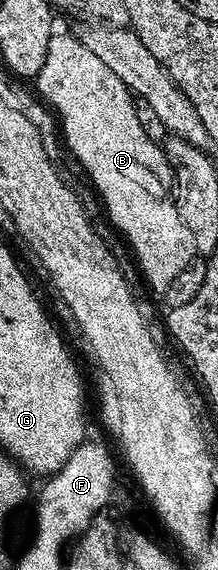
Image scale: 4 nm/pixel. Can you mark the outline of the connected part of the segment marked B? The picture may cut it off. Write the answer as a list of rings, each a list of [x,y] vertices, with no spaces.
[[[55,32],[48,40],[48,56],[44,56],[44,68],[40,68],[36,85],[50,101],[51,108],[58,110],[66,146],[74,153],[75,160],[86,169],[90,177],[89,185],[96,191],[109,225],[121,235],[125,245],[132,251],[133,261],[145,285],[164,292],[168,284],[172,284],[170,276],[177,276],[184,269],[184,264],[189,263],[184,250],[186,234],[174,207],[172,171],[166,160],[166,151],[159,143],[150,140],[140,128],[136,120],[135,99],[130,89],[120,80],[120,76],[116,76],[116,72],[112,72],[112,68],[108,68],[108,64],[104,64],[104,60],[99,60],[75,35],[73,38],[62,32]]]

